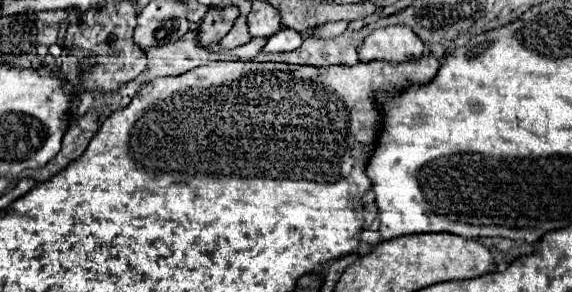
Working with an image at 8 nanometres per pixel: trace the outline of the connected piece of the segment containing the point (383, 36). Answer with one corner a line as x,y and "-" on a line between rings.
408,25
380,27
366,37
360,51
360,61
388,61
406,63
424,55
424,43

